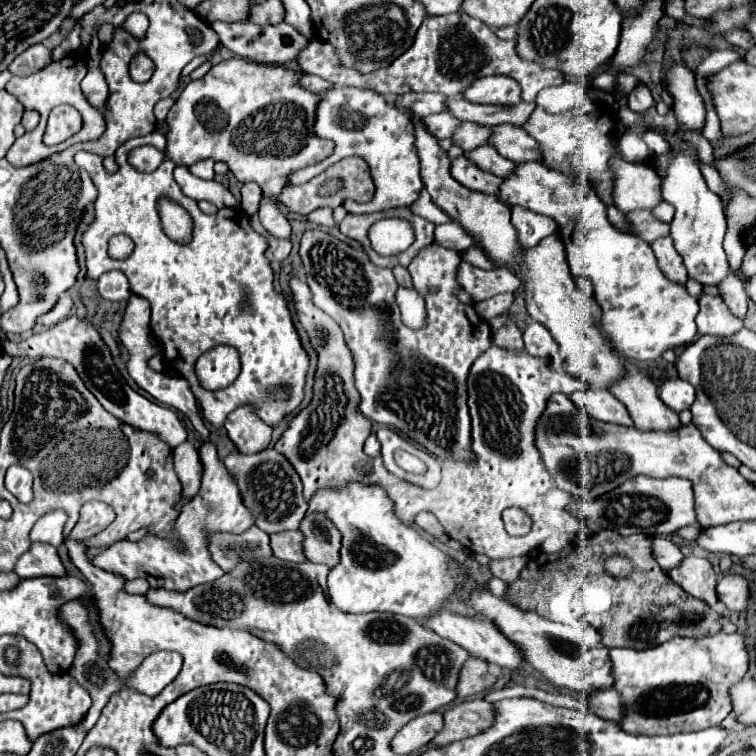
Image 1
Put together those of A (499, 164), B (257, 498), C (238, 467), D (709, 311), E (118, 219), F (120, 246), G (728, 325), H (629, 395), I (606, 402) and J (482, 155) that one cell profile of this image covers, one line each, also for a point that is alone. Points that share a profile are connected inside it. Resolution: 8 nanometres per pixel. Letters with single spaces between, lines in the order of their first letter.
A J
B C
D G
E
F
H
I

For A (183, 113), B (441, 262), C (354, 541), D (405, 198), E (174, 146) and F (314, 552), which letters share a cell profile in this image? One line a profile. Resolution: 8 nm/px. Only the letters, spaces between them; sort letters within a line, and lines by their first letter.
A E
B
C
D
F

